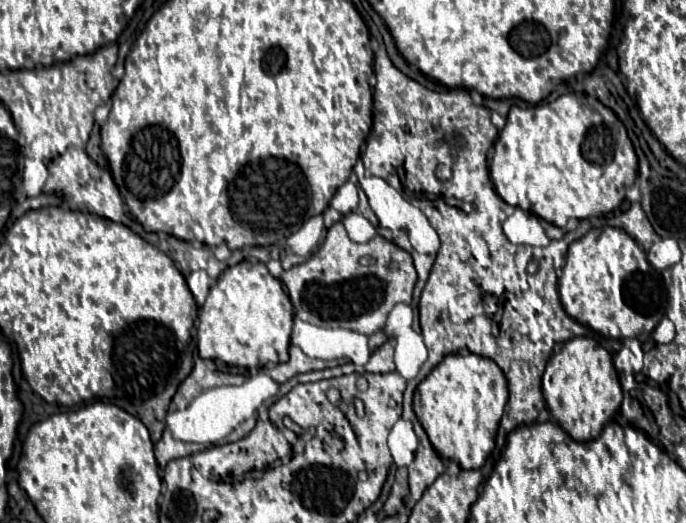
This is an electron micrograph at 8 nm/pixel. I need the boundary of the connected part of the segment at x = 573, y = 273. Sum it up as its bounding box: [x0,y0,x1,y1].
[558,227,668,341]

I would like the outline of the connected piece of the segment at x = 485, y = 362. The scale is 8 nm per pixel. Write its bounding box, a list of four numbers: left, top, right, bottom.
[414,353,508,469]

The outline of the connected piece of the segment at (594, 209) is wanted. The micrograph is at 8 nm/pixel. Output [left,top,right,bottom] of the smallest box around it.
[490,91,638,227]

